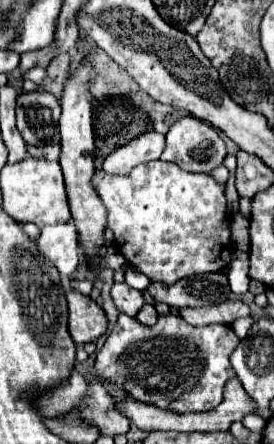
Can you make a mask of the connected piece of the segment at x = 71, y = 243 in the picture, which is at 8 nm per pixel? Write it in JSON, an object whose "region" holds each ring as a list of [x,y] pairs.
{"region":[[[73,223],[43,227],[37,245],[39,251],[49,261],[53,261],[53,265],[59,269],[63,277],[75,273],[79,265],[79,243],[77,243],[77,231]]]}

